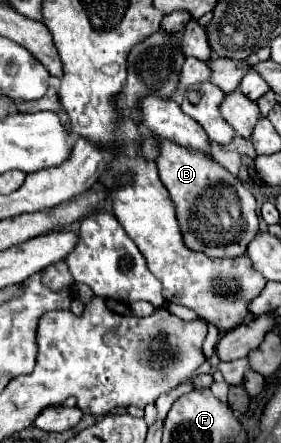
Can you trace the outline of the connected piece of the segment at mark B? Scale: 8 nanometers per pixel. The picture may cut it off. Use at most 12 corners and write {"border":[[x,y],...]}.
{"border":[[160,141],[186,245],[246,255],[256,199],[214,159]]}

